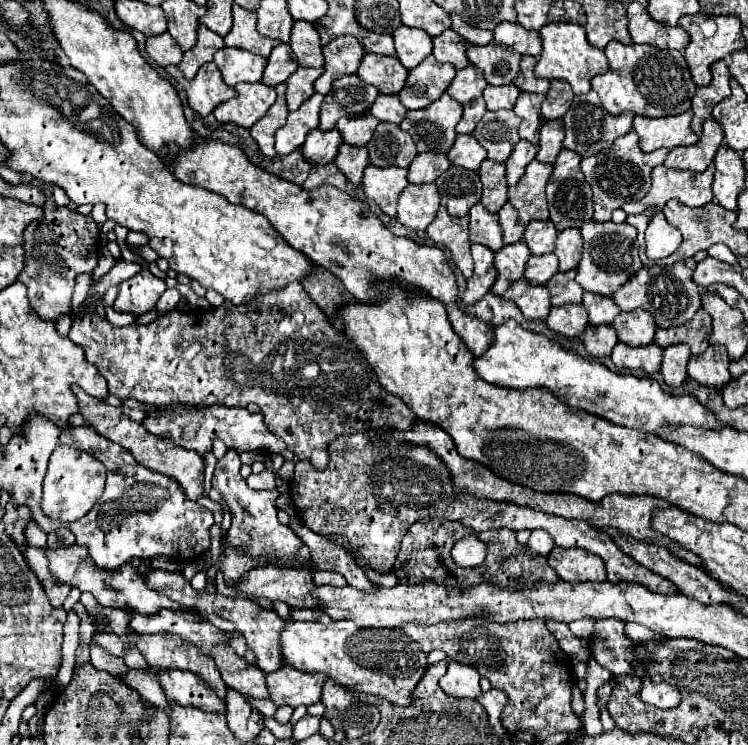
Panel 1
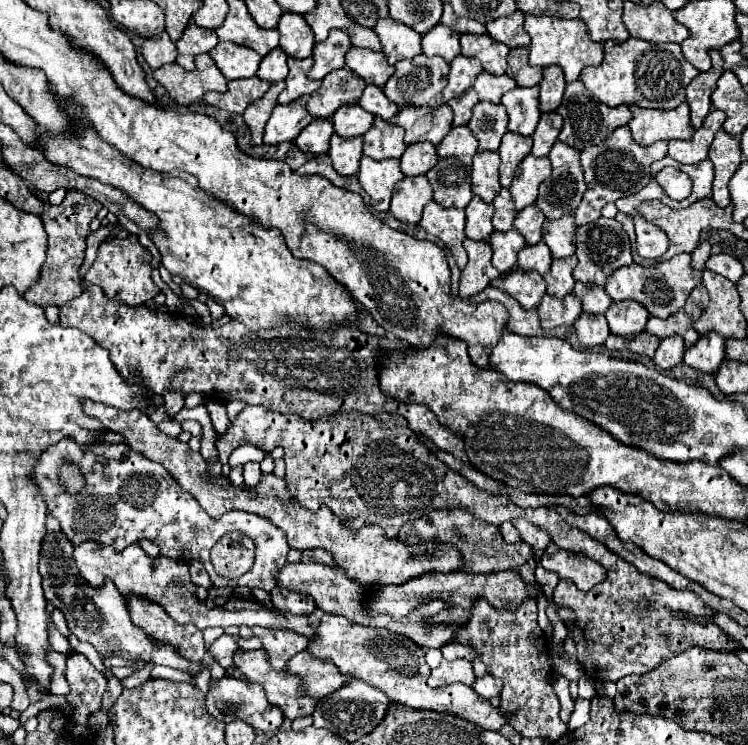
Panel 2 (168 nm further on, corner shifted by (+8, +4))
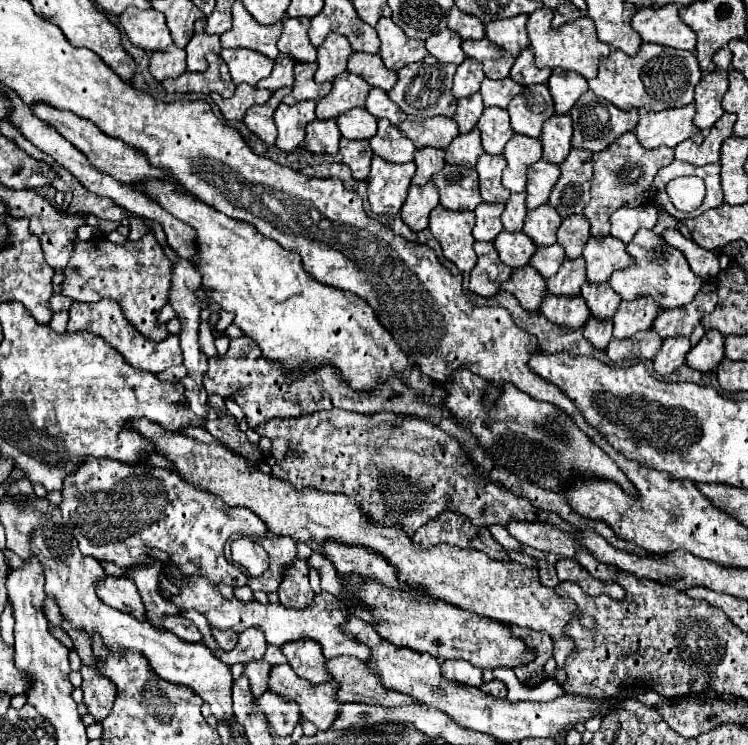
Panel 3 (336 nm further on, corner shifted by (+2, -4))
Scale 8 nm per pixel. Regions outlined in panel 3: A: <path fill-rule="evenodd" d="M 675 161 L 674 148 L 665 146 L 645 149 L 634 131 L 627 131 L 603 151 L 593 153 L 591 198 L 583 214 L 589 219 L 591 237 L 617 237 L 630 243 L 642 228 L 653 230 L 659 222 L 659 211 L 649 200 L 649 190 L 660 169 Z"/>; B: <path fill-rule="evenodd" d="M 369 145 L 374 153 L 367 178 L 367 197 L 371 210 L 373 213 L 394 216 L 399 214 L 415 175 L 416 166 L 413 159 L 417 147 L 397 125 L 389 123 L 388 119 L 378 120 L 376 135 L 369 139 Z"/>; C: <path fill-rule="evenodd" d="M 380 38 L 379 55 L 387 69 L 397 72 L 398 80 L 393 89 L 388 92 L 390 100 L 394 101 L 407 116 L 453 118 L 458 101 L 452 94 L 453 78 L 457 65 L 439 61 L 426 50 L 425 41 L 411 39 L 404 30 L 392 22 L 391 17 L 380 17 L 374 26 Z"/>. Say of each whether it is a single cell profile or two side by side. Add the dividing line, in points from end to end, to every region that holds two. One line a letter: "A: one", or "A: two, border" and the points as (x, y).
A: two, border (650, 202), (633, 207), (623, 206), (617, 209), (609, 218), (611, 235)
B: two, border (374, 155), (376, 154), (391, 162), (412, 161)
C: two, border (428, 55), (426, 54), (420, 60), (406, 64), (397, 72)

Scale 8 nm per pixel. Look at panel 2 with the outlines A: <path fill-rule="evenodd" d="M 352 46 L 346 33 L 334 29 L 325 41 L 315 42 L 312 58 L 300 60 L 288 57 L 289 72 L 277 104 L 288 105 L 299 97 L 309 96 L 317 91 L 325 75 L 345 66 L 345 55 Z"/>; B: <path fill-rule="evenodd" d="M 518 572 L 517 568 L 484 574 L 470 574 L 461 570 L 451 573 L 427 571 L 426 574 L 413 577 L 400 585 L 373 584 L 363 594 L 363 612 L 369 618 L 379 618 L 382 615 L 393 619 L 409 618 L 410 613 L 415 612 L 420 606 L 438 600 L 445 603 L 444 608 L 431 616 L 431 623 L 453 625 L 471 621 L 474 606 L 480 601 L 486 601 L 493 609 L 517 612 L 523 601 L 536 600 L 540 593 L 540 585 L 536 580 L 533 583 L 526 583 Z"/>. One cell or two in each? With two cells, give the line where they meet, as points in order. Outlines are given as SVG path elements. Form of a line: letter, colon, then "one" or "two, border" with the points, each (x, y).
A: two, border (312, 58), (312, 64), (306, 75), (311, 79), (320, 80)
B: one

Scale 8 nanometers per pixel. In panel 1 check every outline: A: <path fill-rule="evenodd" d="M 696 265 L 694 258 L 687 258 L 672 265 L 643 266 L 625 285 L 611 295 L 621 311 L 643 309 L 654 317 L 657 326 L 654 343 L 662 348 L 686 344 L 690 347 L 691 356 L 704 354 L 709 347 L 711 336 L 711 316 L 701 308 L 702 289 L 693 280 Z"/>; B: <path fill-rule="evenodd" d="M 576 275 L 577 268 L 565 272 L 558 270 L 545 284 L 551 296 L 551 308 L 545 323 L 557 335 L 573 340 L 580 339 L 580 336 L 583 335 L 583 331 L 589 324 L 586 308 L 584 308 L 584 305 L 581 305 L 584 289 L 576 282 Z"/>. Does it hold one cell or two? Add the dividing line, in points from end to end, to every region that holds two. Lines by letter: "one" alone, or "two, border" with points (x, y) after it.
A: two, border (700, 307), (693, 314), (693, 317), (683, 324), (657, 328)
B: two, border (580, 304), (569, 302), (551, 306)

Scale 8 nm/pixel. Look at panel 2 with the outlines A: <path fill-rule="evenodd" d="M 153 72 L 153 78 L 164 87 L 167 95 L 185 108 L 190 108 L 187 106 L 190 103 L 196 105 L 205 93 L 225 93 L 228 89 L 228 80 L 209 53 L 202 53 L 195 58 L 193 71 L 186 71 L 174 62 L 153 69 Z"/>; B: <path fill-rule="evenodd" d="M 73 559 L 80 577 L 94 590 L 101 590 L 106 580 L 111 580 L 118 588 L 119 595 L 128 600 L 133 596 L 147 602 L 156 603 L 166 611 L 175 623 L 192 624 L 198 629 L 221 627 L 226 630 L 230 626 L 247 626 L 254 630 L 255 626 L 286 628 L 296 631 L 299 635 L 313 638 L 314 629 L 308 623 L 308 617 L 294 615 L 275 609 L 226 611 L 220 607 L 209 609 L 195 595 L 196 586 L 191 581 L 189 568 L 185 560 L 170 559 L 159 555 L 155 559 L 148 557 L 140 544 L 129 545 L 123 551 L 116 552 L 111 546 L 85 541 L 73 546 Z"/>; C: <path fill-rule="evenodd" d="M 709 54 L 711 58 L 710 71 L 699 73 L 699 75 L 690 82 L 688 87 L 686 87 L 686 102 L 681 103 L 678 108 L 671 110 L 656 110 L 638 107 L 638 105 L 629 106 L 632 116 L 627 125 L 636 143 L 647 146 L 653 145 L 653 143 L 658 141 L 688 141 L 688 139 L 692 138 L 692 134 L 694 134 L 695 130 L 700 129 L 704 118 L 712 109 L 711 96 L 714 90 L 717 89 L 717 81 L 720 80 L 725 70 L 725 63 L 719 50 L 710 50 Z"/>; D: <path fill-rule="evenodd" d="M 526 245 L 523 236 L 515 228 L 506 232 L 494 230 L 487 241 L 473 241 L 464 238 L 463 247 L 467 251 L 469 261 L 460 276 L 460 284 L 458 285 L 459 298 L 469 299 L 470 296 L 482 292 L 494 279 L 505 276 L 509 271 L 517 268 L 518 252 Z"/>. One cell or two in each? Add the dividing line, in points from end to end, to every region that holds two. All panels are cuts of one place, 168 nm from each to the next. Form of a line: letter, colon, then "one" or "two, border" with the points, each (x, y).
A: one
B: one
C: two, border (686, 101), (690, 125), (695, 129)
D: two, border (489, 240), (489, 245), (492, 249), (490, 261), (499, 275)

